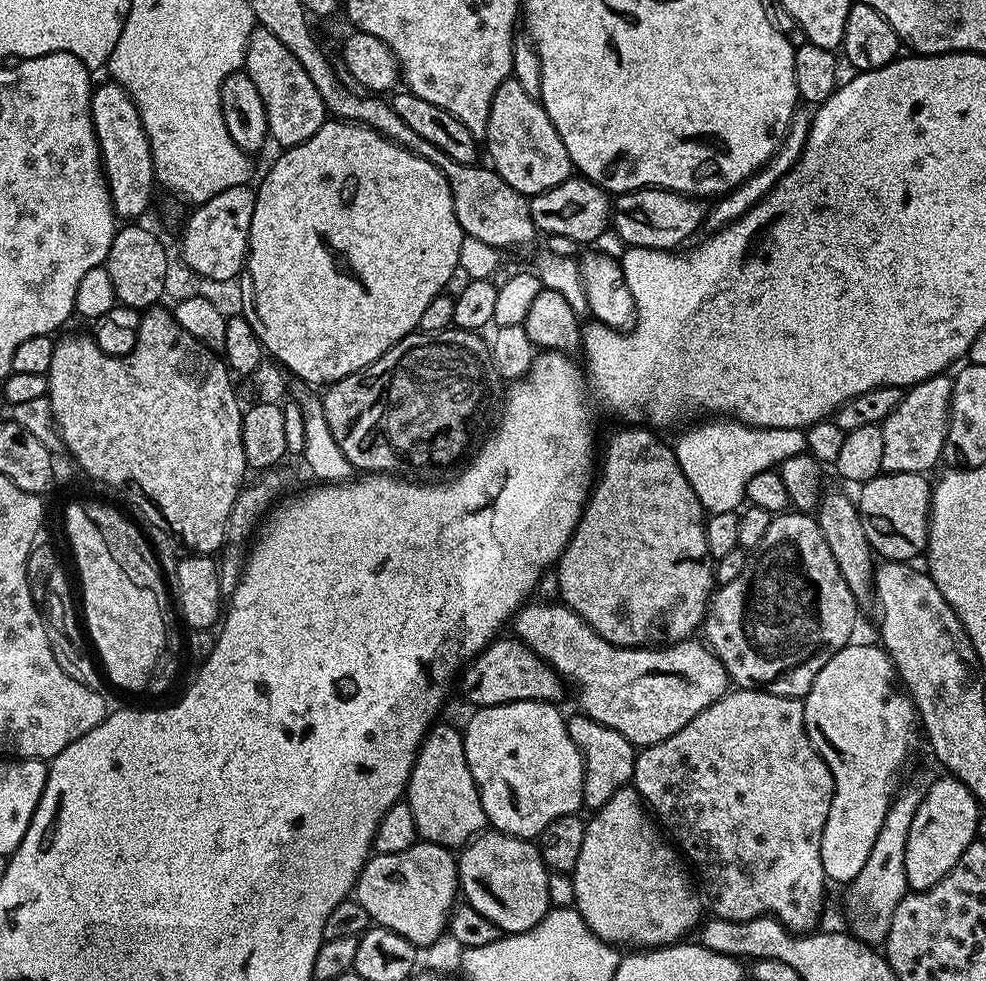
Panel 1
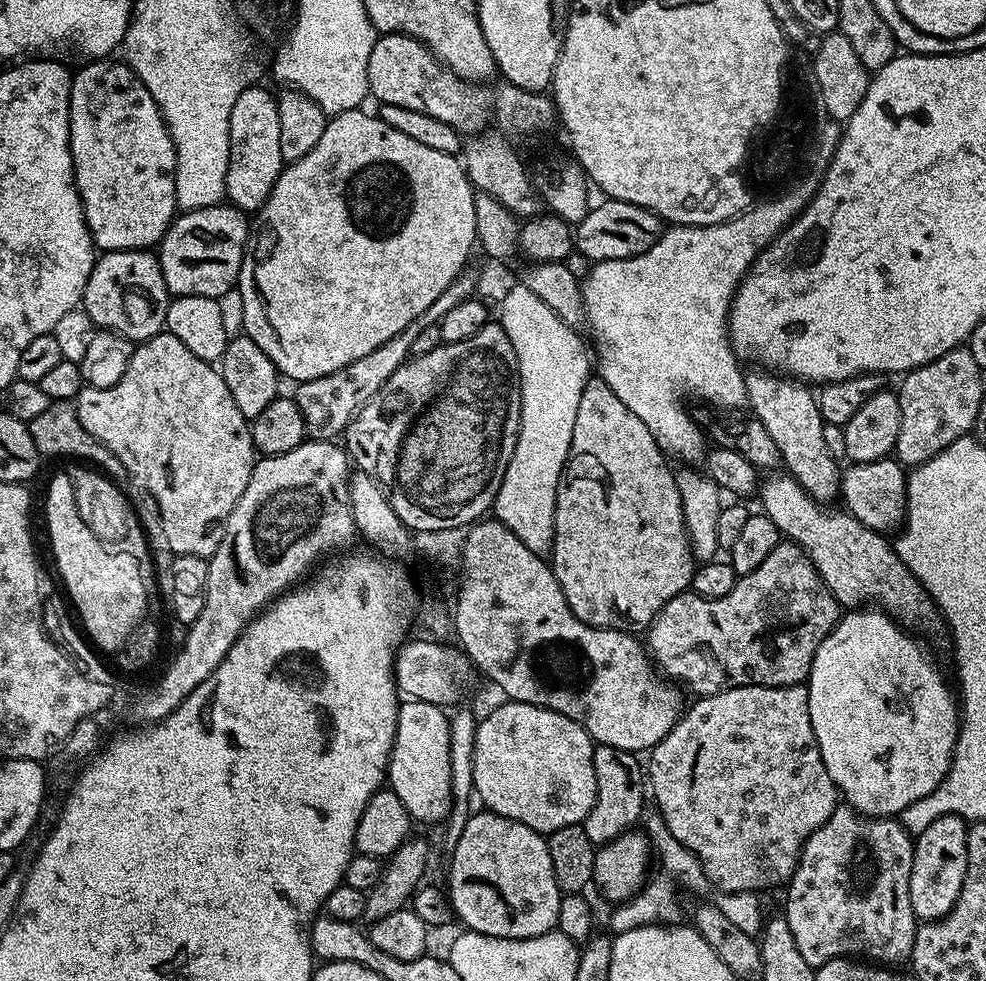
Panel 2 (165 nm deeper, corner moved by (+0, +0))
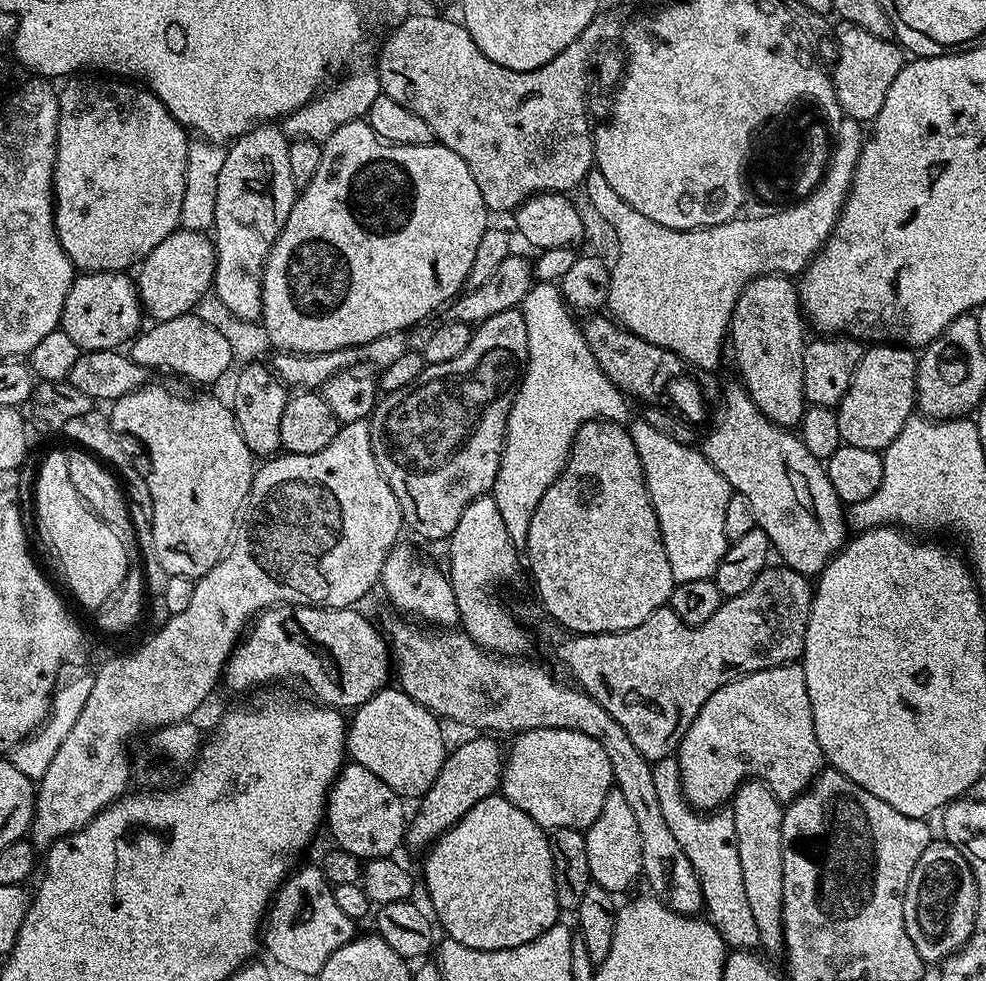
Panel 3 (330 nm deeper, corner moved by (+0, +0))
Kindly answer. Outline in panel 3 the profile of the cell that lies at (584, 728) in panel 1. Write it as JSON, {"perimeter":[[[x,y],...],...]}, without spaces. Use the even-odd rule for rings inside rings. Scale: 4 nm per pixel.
{"perimeter":[[[618,790],[606,794],[602,811],[596,821],[584,832],[586,838],[586,862],[590,862],[592,883],[602,886],[606,891],[619,894],[642,876],[642,838],[638,834],[638,822],[630,802],[622,798]]]}

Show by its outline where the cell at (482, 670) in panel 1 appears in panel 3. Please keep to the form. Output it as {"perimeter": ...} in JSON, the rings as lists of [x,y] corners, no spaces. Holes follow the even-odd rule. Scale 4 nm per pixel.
{"perimeter":[[[278,604],[274,608],[264,609],[251,621],[246,635],[228,657],[223,683],[228,683],[232,692],[244,692],[255,684],[268,684],[271,680],[301,680],[308,687],[307,695],[325,708],[355,710],[362,707],[389,683],[394,657],[385,633],[381,629],[379,632],[362,613],[356,611],[360,610],[355,607],[301,608],[291,604]]]}

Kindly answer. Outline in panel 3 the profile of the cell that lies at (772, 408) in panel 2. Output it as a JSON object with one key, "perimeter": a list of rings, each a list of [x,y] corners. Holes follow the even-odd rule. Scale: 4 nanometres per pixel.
{"perimeter":[[[773,274],[771,276],[760,276],[752,280],[742,290],[738,302],[734,306],[732,315],[732,327],[730,329],[730,348],[736,351],[736,364],[740,367],[739,379],[744,388],[752,395],[752,400],[775,424],[792,430],[804,417],[806,401],[802,390],[802,354],[806,343],[804,328],[806,320],[802,315],[800,306],[800,293],[797,285],[792,284],[787,275]]]}

